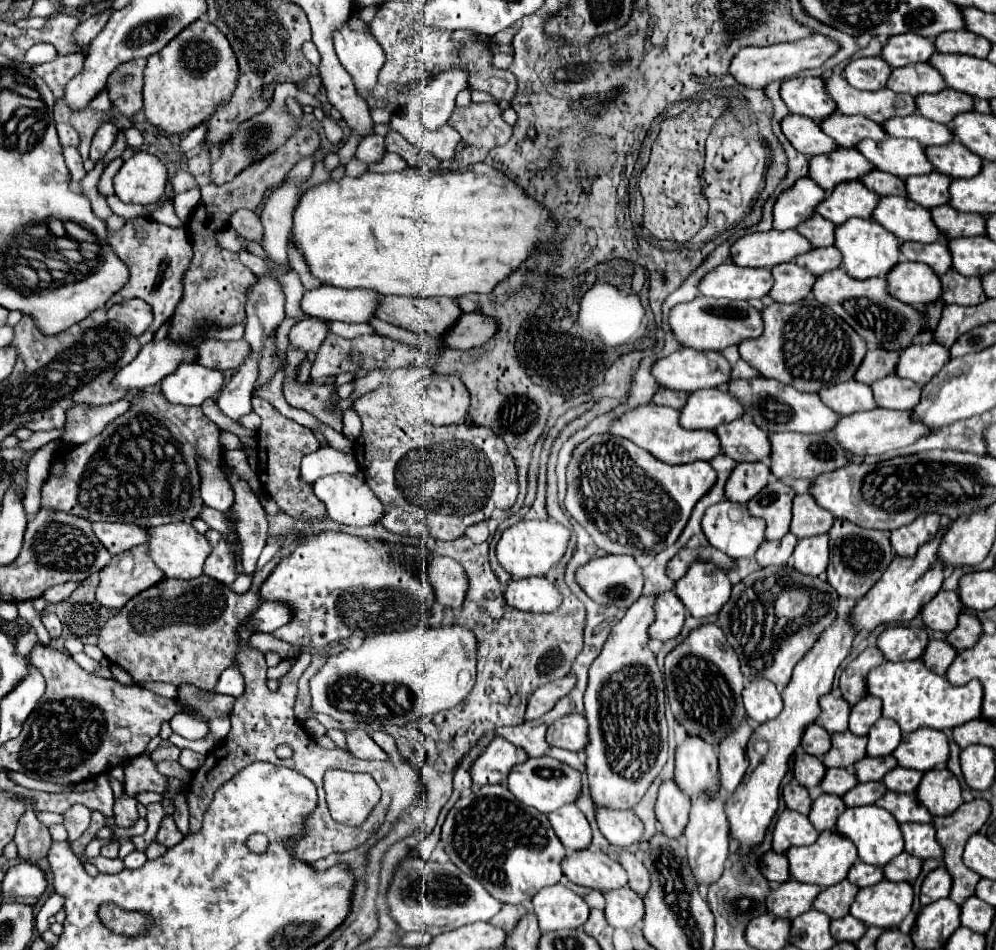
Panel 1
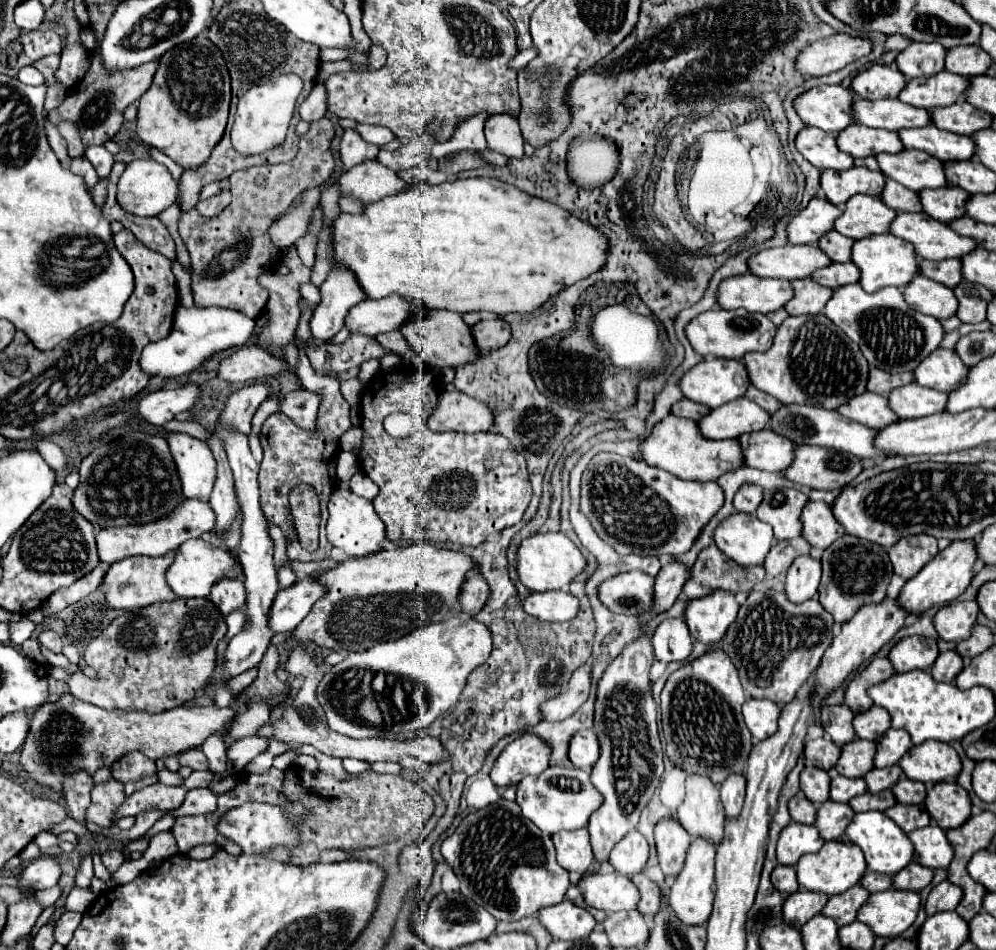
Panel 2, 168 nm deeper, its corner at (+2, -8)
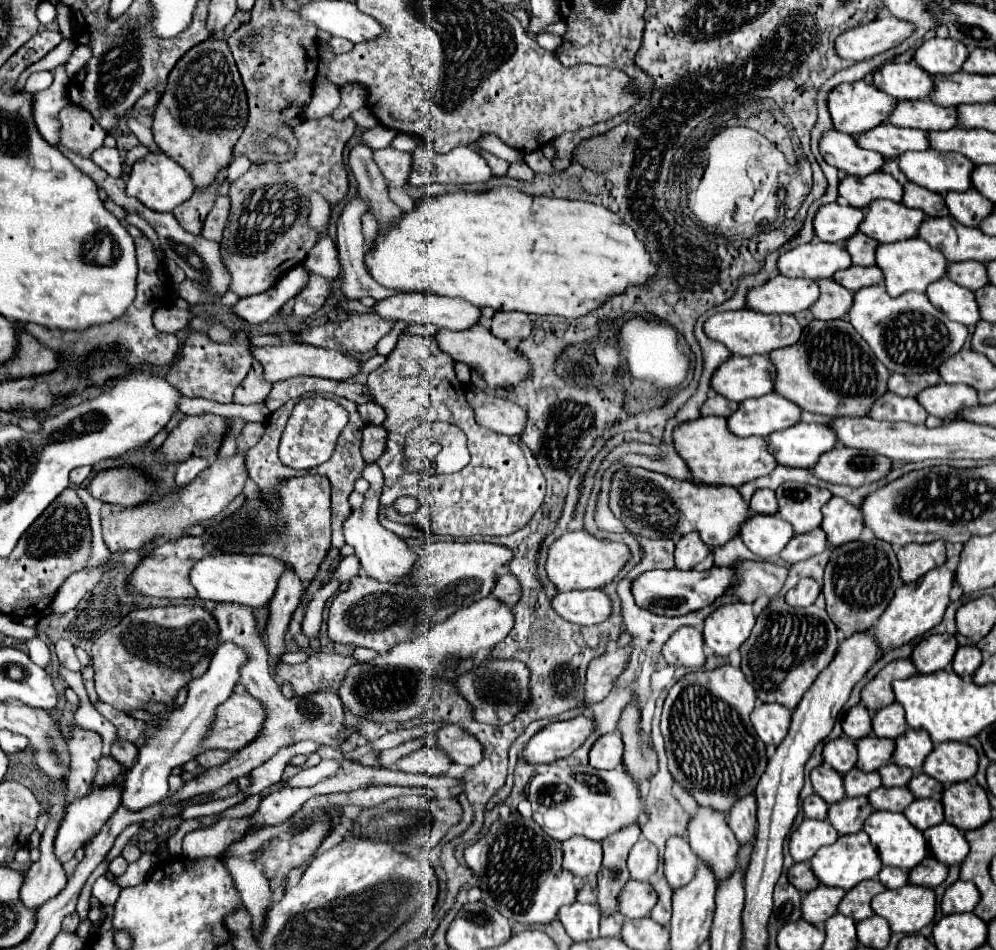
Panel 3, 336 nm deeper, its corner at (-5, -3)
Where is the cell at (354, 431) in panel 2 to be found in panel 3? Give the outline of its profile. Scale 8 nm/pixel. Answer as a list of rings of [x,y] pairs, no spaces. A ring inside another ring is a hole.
[[[366,426],[362,432],[362,456],[366,462],[376,462],[380,458],[380,452],[384,452],[386,444],[386,430],[380,426]]]

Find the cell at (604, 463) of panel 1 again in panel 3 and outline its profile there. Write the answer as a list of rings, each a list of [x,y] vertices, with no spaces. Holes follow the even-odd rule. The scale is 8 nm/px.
[[[622,466],[622,470],[614,472],[610,486],[610,510],[634,536],[676,538],[688,532],[700,532],[700,538],[710,548],[726,544],[748,518],[748,504],[736,488],[678,480],[638,466]]]

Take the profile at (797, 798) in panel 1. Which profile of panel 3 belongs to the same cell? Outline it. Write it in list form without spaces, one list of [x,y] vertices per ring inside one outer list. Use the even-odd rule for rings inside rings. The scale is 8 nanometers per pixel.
[[[818,794],[808,796],[808,798],[802,802],[802,808],[804,808],[806,818],[818,818],[818,820],[824,820],[826,814],[828,814],[828,804],[826,804]]]

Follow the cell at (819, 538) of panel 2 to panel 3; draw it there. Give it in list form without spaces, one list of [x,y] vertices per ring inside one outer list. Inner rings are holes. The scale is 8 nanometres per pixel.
[[[832,496],[832,500],[824,504],[822,514],[824,514],[824,520],[820,528],[826,532],[828,542],[832,546],[840,546],[840,544],[858,540],[864,528],[864,520],[856,506],[848,504],[844,498]]]

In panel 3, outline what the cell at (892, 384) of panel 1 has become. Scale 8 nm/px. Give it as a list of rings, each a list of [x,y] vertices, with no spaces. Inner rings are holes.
[[[946,382],[926,388],[924,392],[920,392],[920,396],[916,396],[916,400],[920,406],[924,406],[928,414],[940,420],[952,420],[958,410],[978,404],[974,388],[964,384],[946,384]]]

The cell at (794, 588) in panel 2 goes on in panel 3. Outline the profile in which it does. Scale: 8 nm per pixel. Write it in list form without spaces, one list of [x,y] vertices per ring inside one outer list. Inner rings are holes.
[[[800,578],[798,586],[788,590],[786,604],[788,606],[810,606],[820,594],[820,584],[814,578]]]

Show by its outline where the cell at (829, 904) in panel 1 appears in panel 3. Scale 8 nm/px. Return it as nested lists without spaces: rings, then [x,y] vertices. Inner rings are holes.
[[[864,880],[844,894],[842,902],[838,904],[838,912],[854,918],[856,922],[870,918],[874,914],[870,908],[870,900],[880,892],[884,892],[884,886],[878,880]]]

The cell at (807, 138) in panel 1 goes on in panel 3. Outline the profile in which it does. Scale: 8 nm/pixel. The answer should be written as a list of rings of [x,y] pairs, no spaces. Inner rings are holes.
[[[828,130],[822,134],[820,154],[830,166],[850,176],[868,176],[878,172],[884,164],[882,154],[860,148],[850,134],[838,130]]]

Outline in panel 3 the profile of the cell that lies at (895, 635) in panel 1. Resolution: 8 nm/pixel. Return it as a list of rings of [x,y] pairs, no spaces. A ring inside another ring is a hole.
[[[930,634],[912,648],[910,660],[914,662],[918,672],[930,674],[936,670],[950,668],[956,648],[958,644],[952,634]]]

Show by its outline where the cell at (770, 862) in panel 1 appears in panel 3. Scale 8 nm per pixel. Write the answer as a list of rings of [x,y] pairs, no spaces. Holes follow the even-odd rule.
[[[806,862],[792,864],[786,874],[788,874],[788,880],[792,880],[792,886],[796,886],[800,892],[810,892],[810,890],[814,890],[818,886],[816,876],[812,874],[812,870],[810,870],[810,866]]]

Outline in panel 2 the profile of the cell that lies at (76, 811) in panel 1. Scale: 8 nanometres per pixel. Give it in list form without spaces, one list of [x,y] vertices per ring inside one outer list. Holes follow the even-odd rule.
[[[83,769],[77,773],[65,775],[63,779],[61,797],[75,821],[85,821],[85,809],[89,807],[89,801],[91,801],[89,797],[91,787],[93,787],[93,777]]]

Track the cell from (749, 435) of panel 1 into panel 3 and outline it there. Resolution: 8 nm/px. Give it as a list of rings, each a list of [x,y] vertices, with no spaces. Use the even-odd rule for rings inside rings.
[[[794,424],[784,432],[774,432],[768,440],[768,450],[776,462],[792,468],[812,468],[820,454],[836,446],[836,436],[824,424]]]

